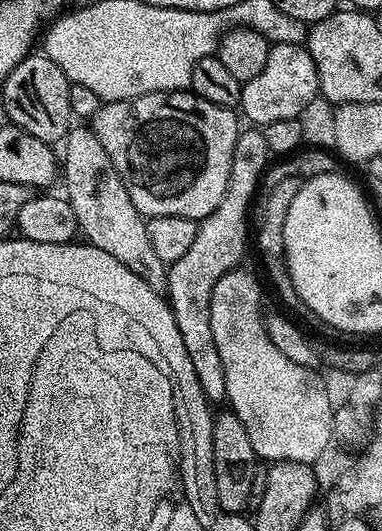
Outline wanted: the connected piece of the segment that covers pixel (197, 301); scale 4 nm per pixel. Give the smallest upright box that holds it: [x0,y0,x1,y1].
[165,128,272,404]

